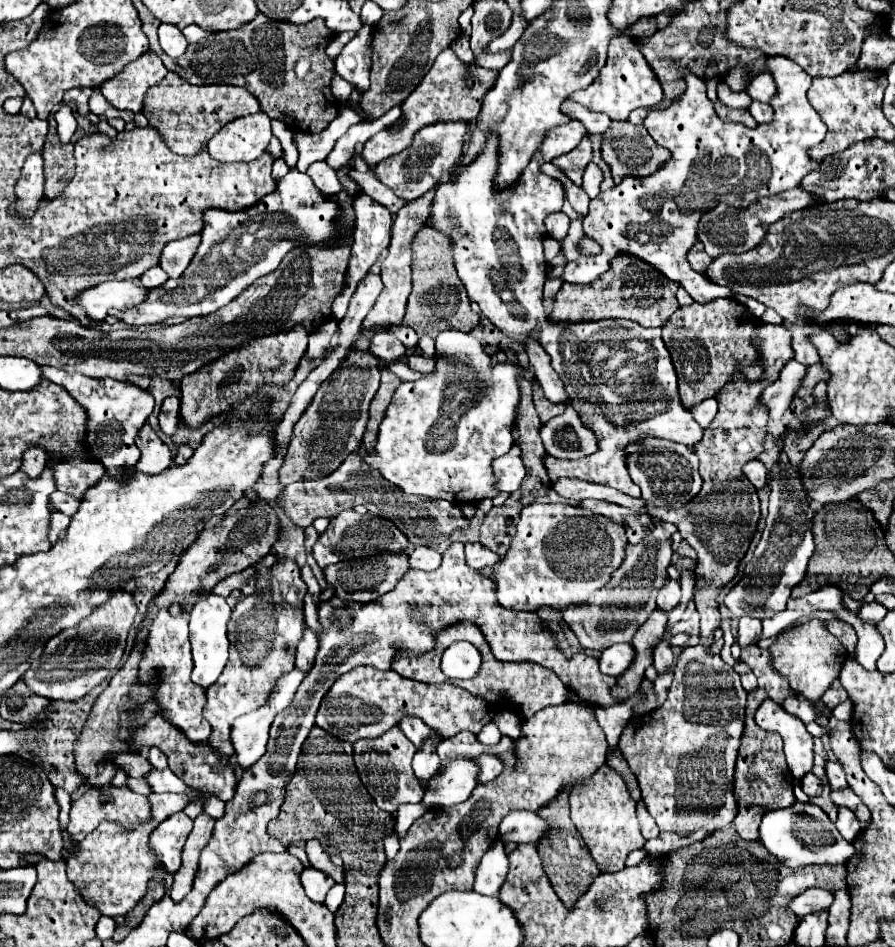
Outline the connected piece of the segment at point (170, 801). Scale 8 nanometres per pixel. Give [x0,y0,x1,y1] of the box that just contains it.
[67,795,191,917]

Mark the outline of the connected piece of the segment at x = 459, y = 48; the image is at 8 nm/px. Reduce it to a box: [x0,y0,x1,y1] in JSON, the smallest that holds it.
[451,35,473,63]

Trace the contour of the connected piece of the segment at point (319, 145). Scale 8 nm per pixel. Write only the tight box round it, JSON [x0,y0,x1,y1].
[295,107,361,171]

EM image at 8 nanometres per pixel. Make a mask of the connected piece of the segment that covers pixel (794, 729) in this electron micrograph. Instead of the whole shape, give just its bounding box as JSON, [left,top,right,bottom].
[755,699,814,777]

